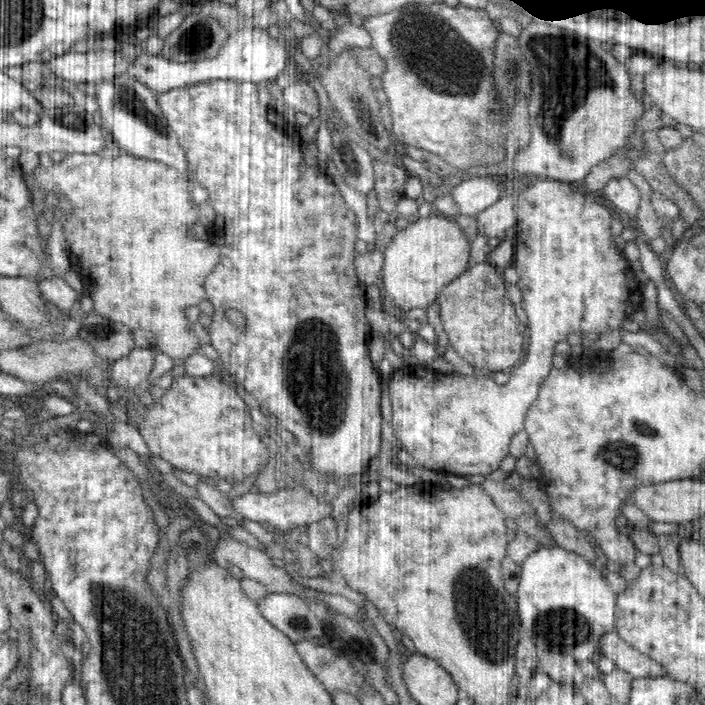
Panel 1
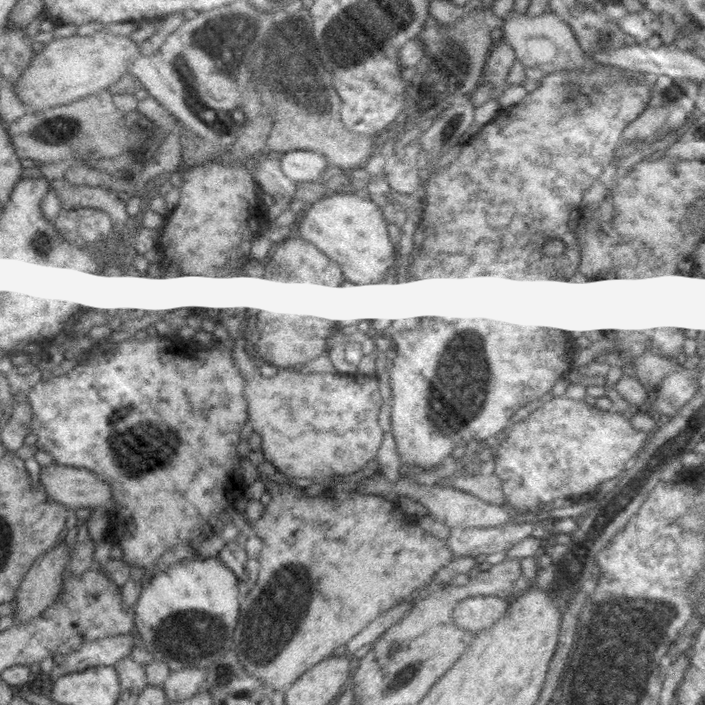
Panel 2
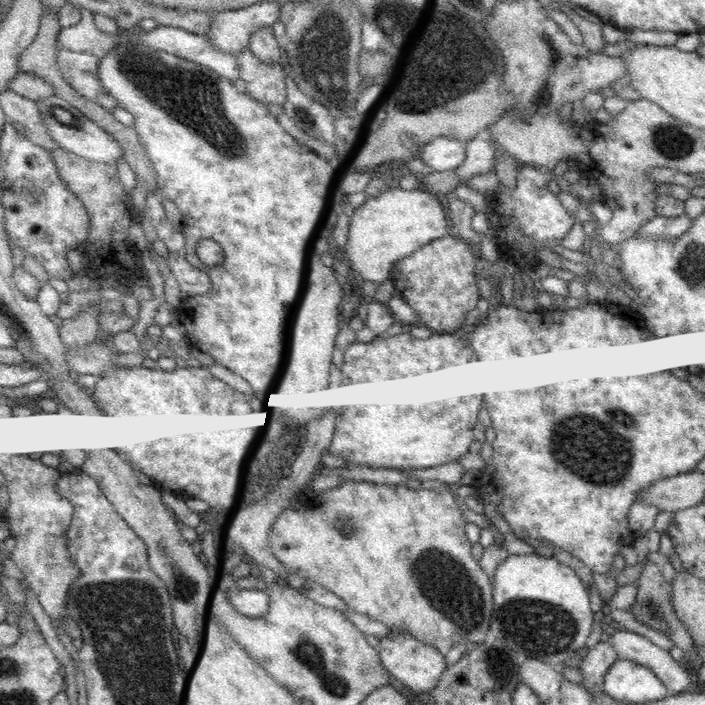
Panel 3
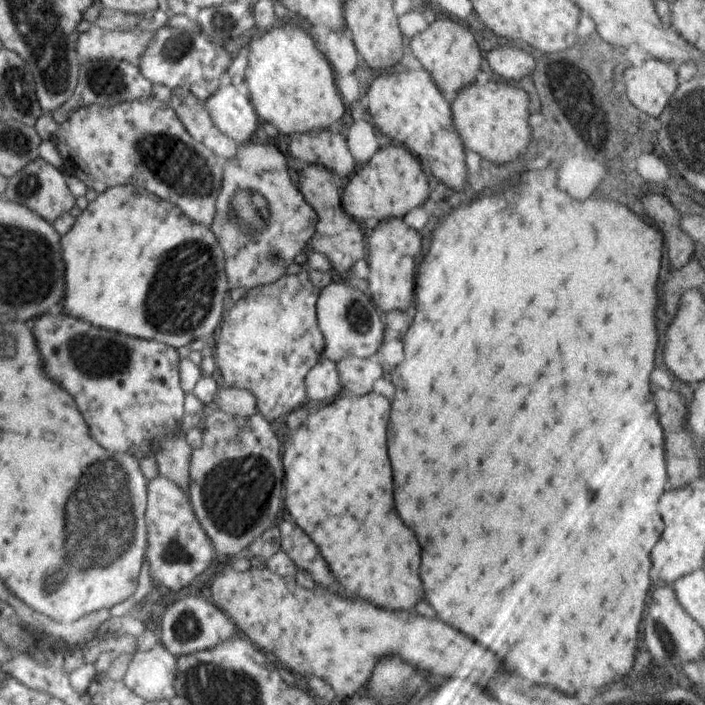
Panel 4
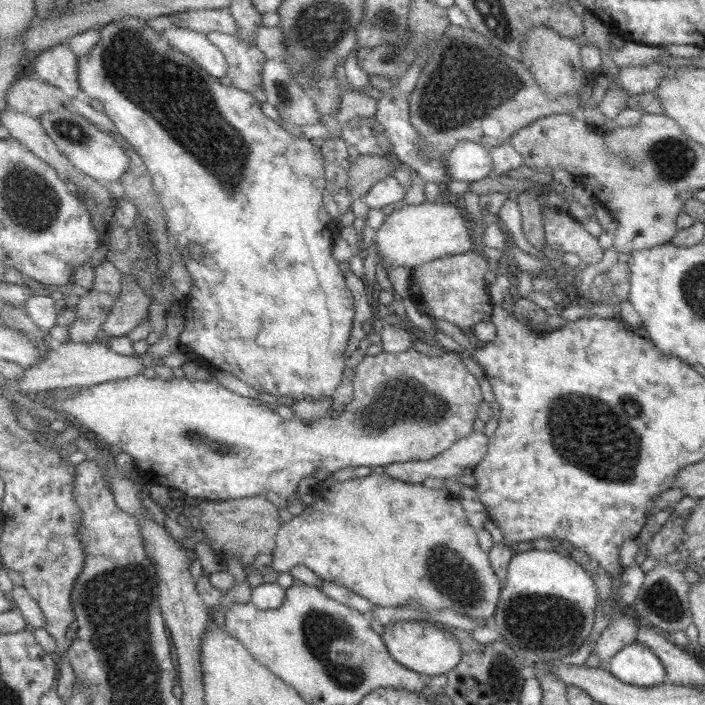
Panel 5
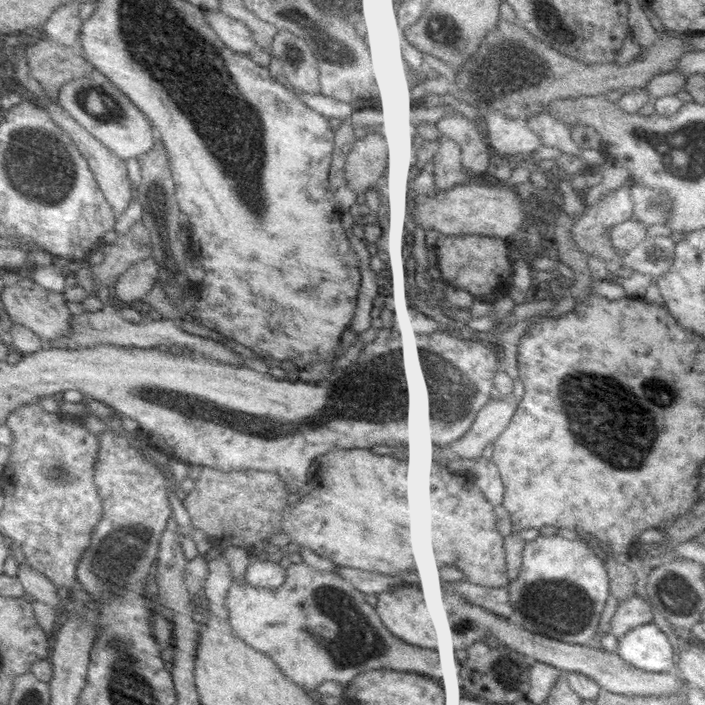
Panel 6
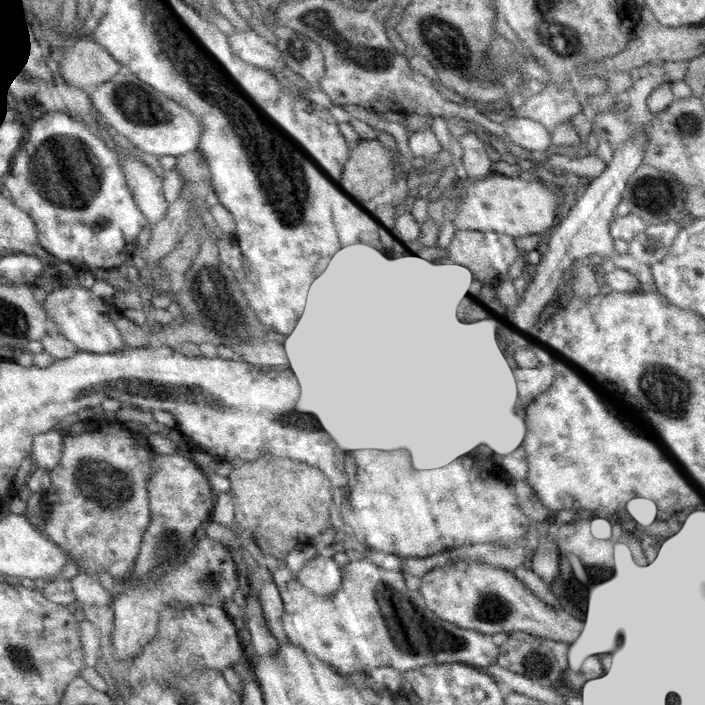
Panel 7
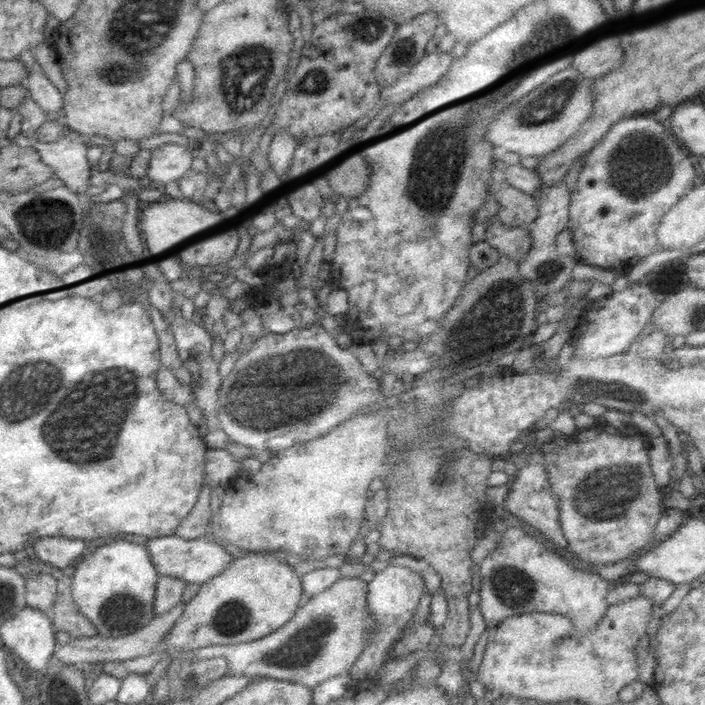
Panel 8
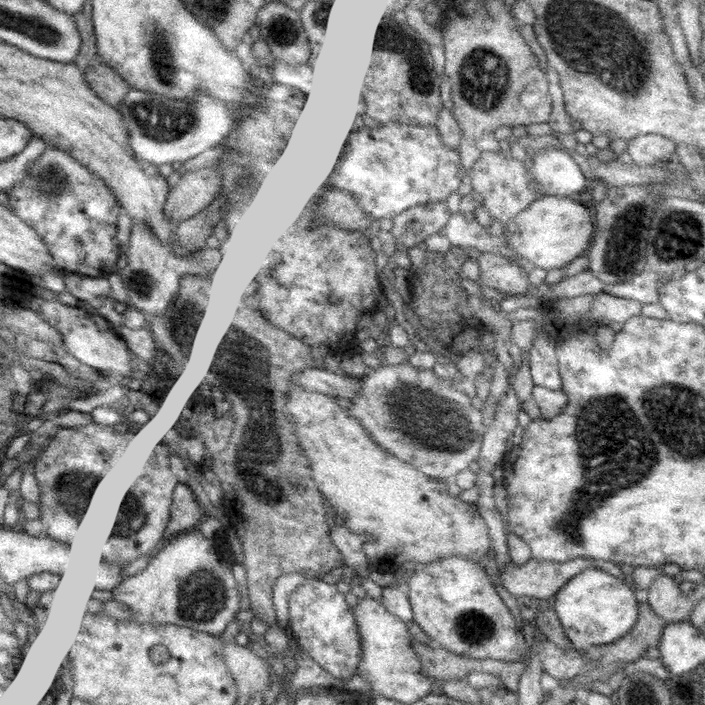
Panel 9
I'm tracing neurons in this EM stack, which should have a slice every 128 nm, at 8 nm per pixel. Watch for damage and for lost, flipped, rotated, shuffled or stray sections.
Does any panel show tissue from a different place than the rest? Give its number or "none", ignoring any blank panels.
4

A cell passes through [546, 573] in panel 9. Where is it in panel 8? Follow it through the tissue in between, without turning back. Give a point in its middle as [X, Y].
[196, 561]

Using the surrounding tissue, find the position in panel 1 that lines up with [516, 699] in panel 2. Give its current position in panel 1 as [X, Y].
[236, 694]

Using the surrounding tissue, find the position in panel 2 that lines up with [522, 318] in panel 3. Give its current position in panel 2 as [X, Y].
[209, 348]

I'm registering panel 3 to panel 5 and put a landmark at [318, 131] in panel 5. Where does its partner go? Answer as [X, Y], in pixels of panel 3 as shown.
[335, 135]

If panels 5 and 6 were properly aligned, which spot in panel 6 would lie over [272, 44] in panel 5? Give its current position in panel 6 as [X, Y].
[286, 18]

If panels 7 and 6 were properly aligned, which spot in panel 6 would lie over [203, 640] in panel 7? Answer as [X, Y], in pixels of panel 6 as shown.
[151, 641]

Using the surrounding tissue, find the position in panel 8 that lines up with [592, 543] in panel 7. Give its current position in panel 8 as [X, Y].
[131, 561]

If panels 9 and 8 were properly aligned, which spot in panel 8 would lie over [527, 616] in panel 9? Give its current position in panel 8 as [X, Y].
[179, 599]

